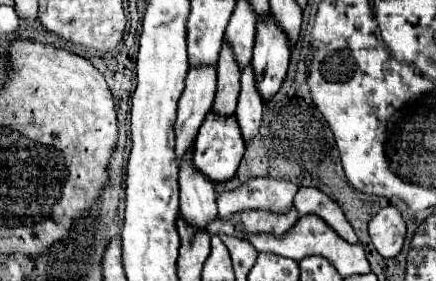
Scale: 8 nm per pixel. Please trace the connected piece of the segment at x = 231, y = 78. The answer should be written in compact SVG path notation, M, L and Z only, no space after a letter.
M226 44L222 48L216 72L218 72L218 90L212 104L212 114L234 116L240 94L240 70L238 66L234 66L234 54L226 50Z

